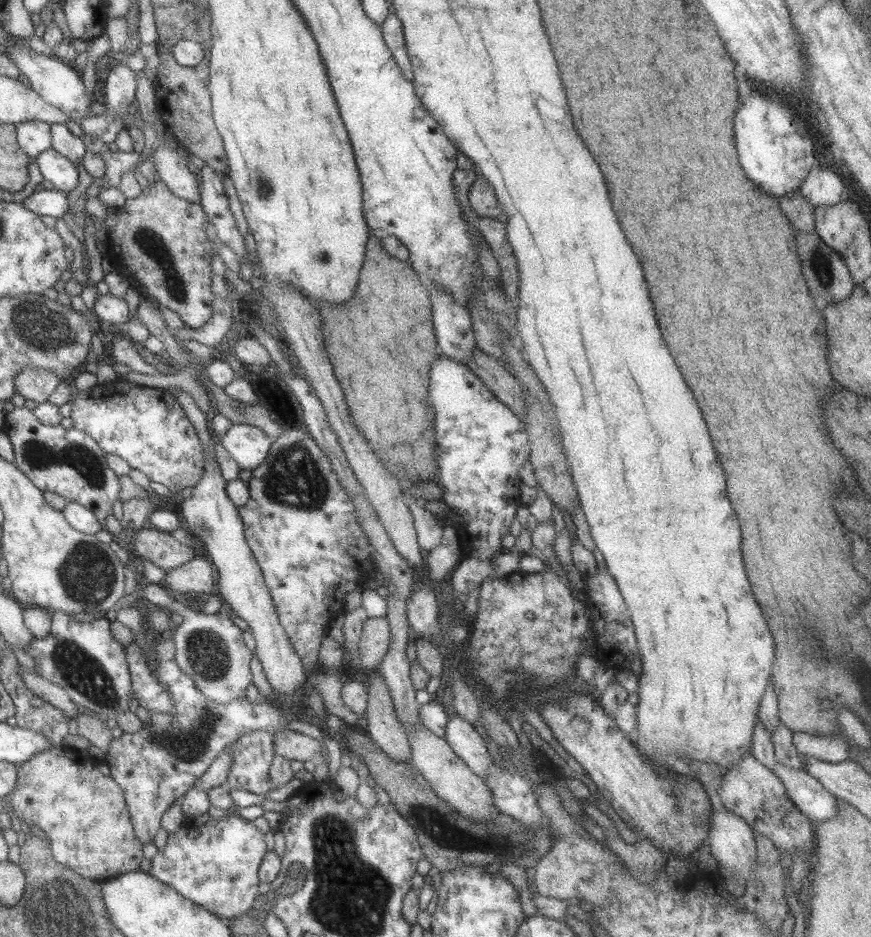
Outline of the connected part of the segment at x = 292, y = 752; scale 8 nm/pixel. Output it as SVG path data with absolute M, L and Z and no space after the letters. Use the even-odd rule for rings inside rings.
M288 728L278 729L272 733L274 736L273 752L278 756L283 756L290 761L300 760L303 763L308 760L319 761L322 745L318 740Z

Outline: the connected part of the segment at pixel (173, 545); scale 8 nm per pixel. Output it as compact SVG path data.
M145 527L133 533L133 552L138 558L148 559L156 566L168 572L190 559L193 559L194 548L176 541L165 531Z

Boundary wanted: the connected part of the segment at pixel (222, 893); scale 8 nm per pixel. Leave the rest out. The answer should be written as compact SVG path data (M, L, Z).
M234 812L218 819L210 817L210 820L201 826L182 827L178 832L169 834L167 845L151 860L149 873L212 914L223 919L236 918L246 914L256 902L256 896L261 894L258 891L259 868L267 851L264 833L252 821Z

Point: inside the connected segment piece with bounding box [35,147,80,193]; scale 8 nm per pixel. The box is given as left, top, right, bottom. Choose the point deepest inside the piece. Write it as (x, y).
(58, 169)

